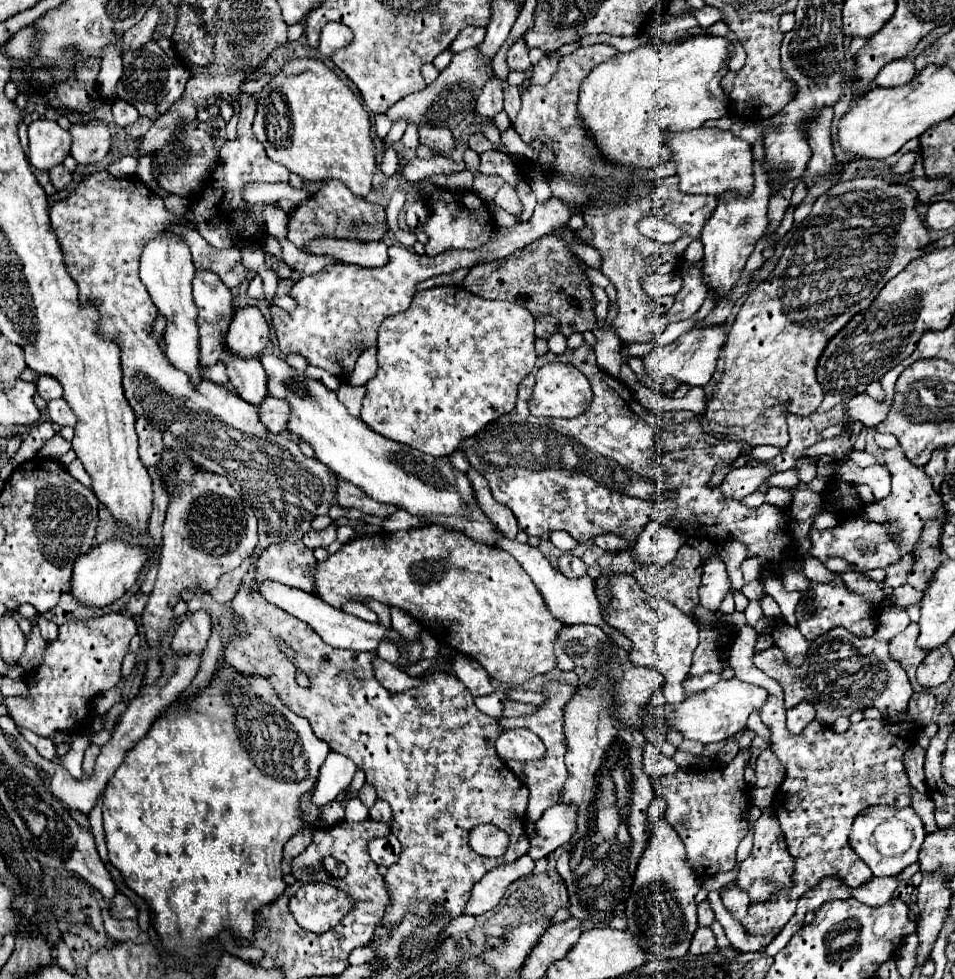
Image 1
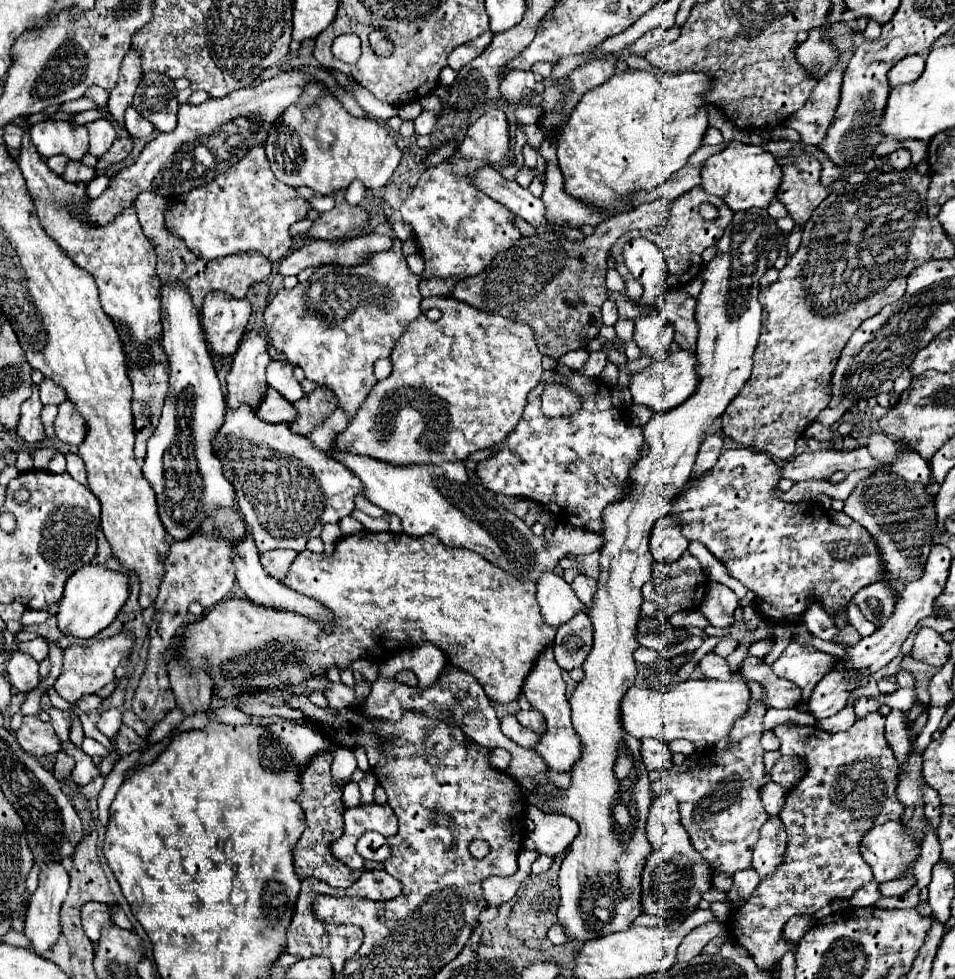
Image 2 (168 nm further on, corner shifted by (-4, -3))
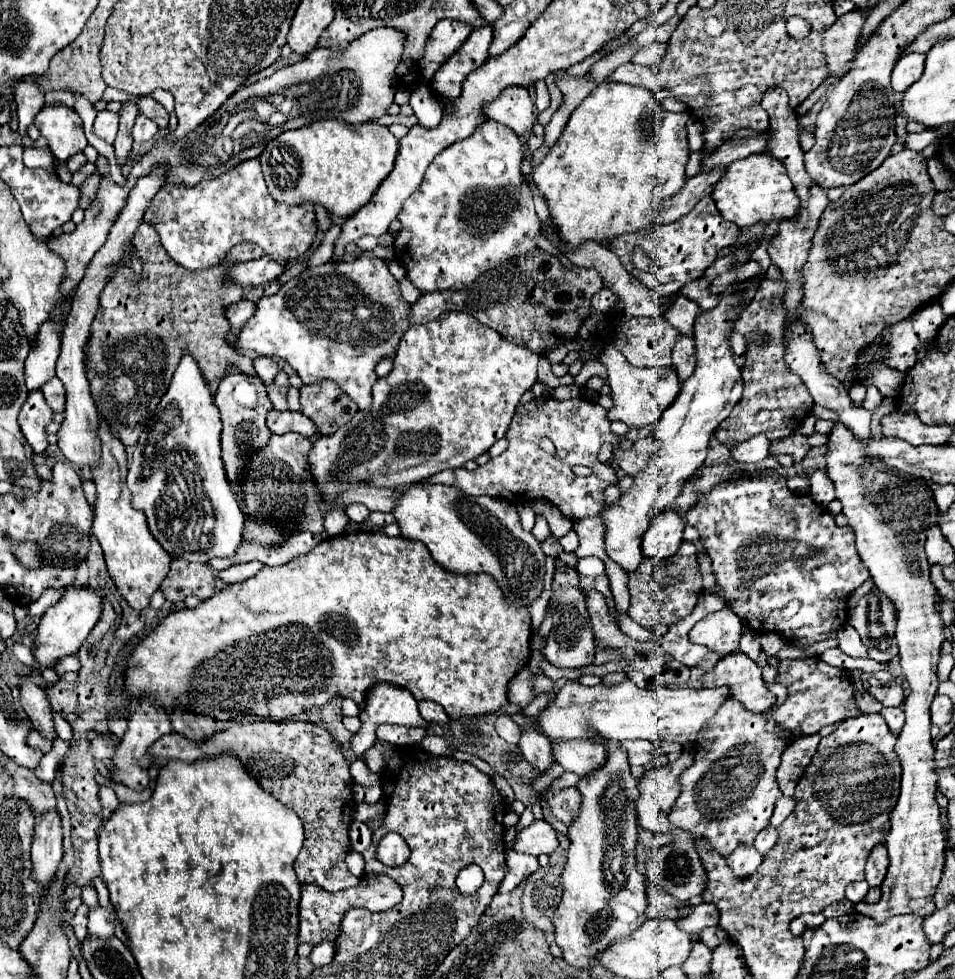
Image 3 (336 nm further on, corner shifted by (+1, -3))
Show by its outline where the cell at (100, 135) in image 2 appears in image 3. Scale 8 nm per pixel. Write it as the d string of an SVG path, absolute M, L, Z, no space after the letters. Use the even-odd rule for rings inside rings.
M98 112L96 122L94 122L94 134L102 140L106 140L108 144L114 144L116 140L116 132L118 132L118 120L120 116L116 112Z

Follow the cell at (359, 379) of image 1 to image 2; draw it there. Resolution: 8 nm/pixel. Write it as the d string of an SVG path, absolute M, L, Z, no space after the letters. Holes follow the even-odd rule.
M383 358L383 360L377 360L373 364L373 372L375 372L375 378L377 380L383 380L391 374L391 360L389 358Z

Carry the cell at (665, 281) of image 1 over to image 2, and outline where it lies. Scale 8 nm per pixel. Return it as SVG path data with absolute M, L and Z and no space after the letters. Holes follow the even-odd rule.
M633 238L623 246L623 258L633 278L643 286L640 303L657 304L661 294L667 290L667 262L661 250L645 238Z

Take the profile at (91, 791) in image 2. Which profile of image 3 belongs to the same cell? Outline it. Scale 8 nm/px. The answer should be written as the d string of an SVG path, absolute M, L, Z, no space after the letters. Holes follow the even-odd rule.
M100 786L100 804L108 812L114 812L120 806L120 802L118 802L118 798L110 786Z

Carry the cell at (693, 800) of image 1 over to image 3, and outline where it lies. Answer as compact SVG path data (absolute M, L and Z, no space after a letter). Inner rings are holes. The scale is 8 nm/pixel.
M806 658L782 660L777 671L776 682L788 688L788 698L780 706L774 706L764 714L752 714L746 712L744 706L738 704L734 698L728 698L724 706L720 706L720 710L702 726L694 764L682 774L682 792L668 814L668 820L676 828L682 828L690 834L702 834L724 858L728 858L728 854L732 854L732 850L736 850L736 846L740 844L754 844L756 834L770 824L774 806L782 796L780 788L776 786L776 766L780 766L780 754L784 752L784 746L788 746L788 742L794 742L800 736L816 734L824 726L860 716L860 710L854 702L854 686L844 668L828 666L820 658ZM776 728L786 730L788 740L780 738L776 734Z

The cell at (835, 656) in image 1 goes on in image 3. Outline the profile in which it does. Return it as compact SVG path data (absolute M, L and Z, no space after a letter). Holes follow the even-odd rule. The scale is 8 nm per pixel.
M740 652L720 658L700 682L704 688L726 686L730 696L750 712L766 712L776 702L776 696L766 688L760 676L760 666Z

